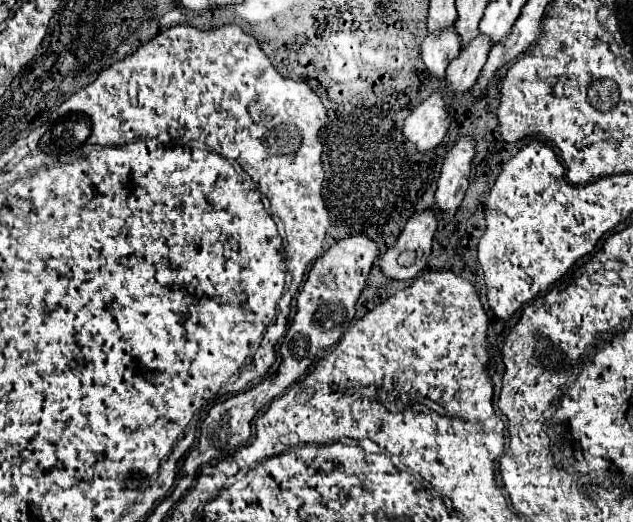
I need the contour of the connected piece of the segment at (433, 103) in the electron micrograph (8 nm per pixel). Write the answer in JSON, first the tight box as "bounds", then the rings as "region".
{"bounds":[403,91,451,151],"region":[[[435,91],[419,107],[415,107],[413,113],[405,119],[403,135],[411,143],[415,143],[419,151],[429,151],[443,141],[449,123],[451,119],[447,113],[445,93]]]}

